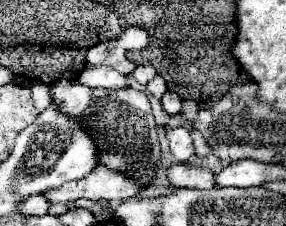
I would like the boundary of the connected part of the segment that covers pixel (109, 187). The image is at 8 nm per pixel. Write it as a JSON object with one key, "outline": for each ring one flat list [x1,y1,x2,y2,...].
{"outline":[[96,166,86,178,66,182,60,188,44,192,50,202,72,202,78,198,88,200,124,200,138,194,142,184,130,180,120,172,112,172,106,166]]}

